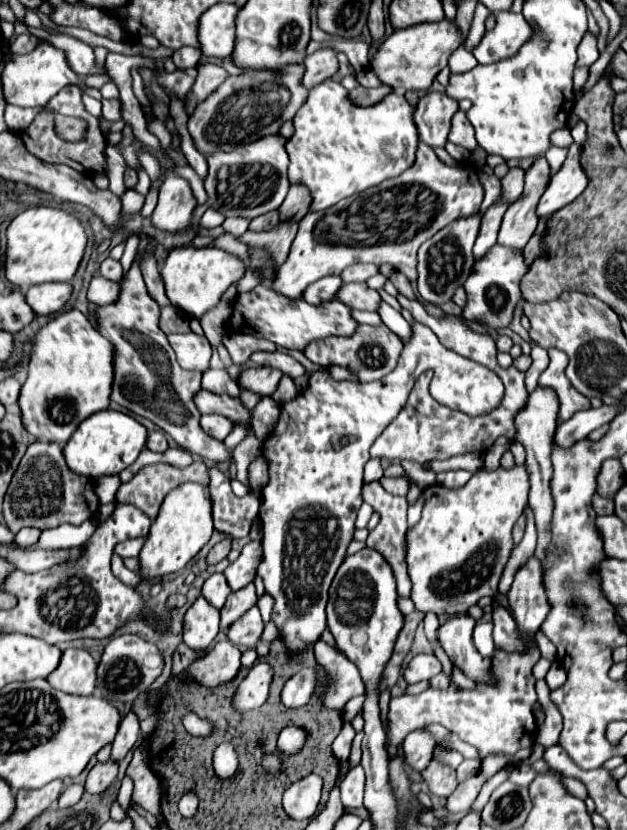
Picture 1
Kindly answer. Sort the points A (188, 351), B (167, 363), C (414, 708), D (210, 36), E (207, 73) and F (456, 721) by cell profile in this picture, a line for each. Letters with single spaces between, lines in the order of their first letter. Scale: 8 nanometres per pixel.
A
B
C F
D
E

